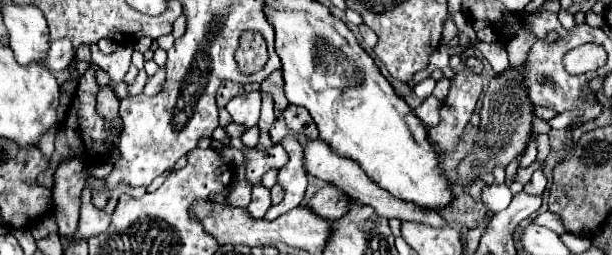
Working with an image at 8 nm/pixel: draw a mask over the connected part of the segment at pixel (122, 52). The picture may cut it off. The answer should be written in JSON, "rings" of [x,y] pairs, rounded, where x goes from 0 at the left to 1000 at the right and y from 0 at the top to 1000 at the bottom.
{"rings":[[[155,169],[149,176],[149,224],[152,224],[152,239],[168,278],[175,278],[188,325],[201,318],[208,271],[211,271],[211,247],[214,247],[214,208],[217,208],[217,176],[194,176],[191,200],[181,208],[181,216],[165,208]]]}

